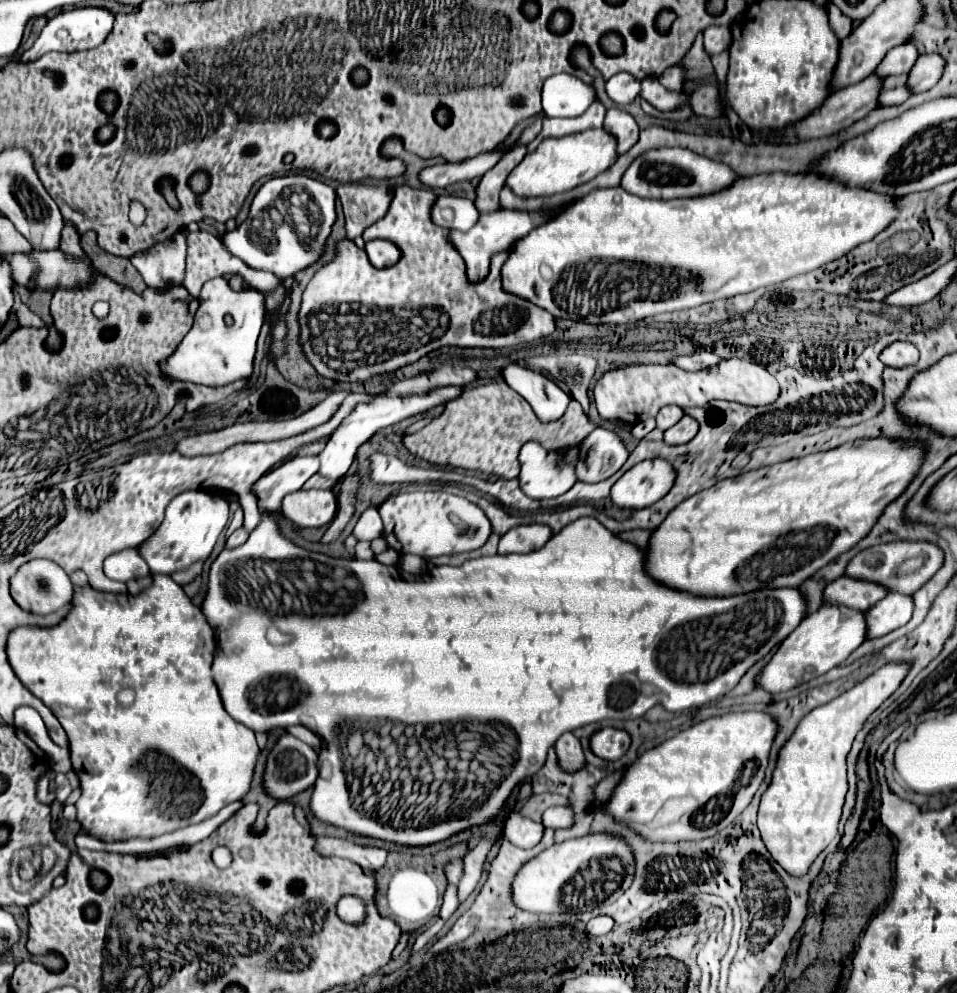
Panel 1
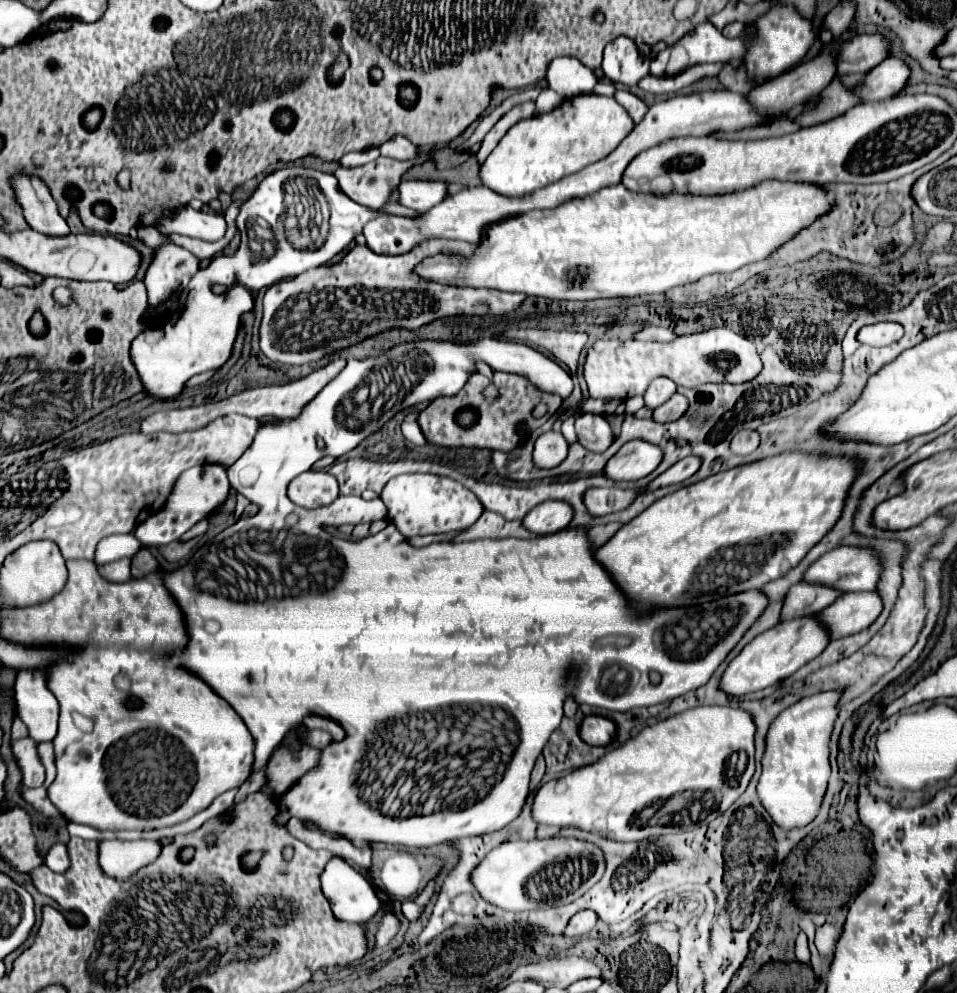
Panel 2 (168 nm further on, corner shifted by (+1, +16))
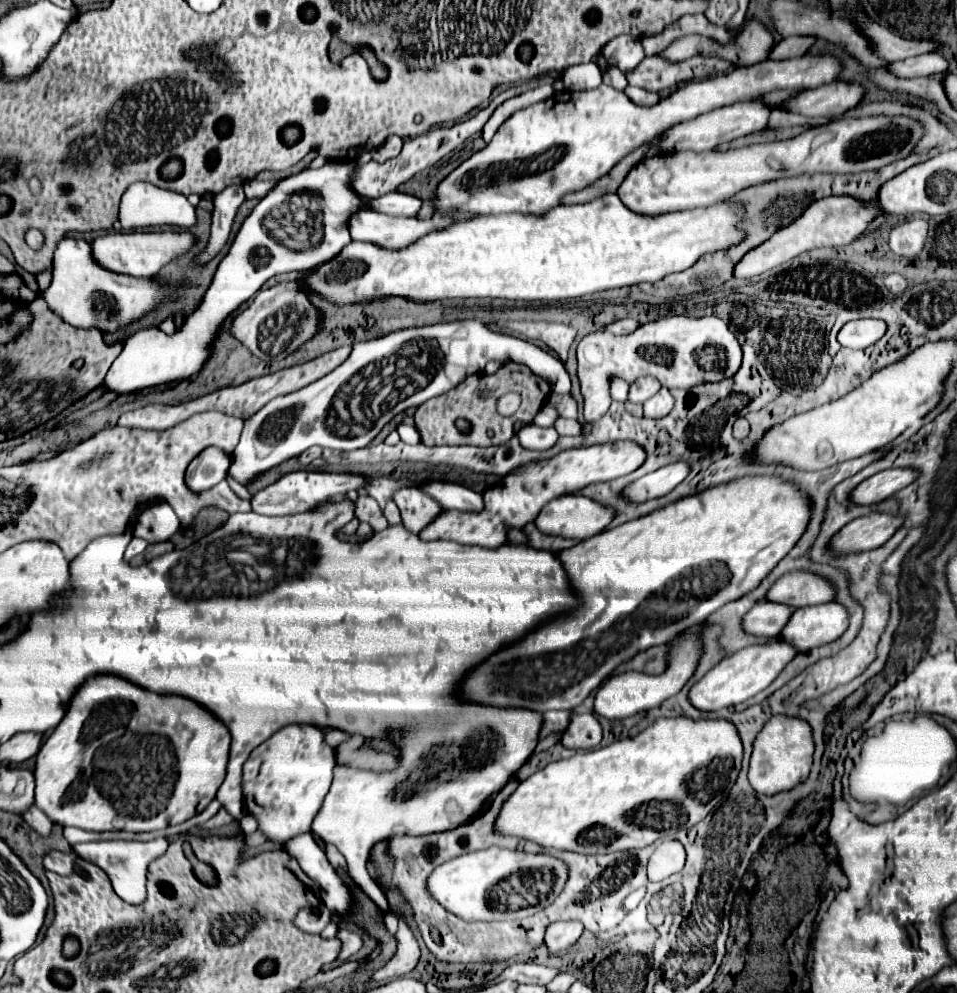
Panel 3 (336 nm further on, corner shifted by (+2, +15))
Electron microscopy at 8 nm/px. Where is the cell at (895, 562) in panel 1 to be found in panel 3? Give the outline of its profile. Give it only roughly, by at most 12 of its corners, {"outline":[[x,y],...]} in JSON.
{"outline":[[805,571],[783,575],[767,601],[807,607],[831,601],[833,585]]}

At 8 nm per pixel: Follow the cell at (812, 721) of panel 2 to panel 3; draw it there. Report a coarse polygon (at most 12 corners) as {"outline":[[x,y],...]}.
{"outline":[[771,717],[755,737],[747,779],[773,795],[805,781],[811,727]]}

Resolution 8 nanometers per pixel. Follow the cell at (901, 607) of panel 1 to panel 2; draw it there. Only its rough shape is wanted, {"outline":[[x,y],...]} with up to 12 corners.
{"outline":[[848,592],[820,612],[830,636],[866,630],[882,612],[874,592]]}

